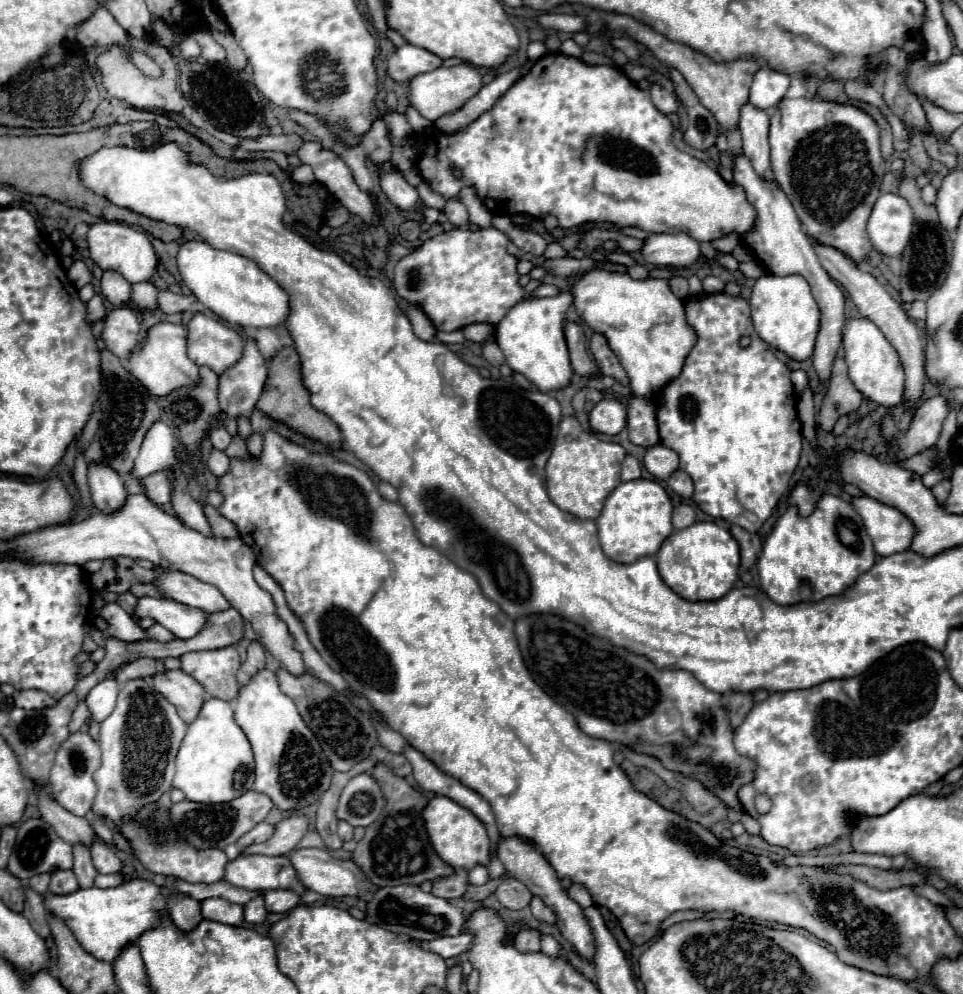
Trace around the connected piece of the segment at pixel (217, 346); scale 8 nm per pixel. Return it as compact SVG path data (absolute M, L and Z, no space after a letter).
M195 314L187 322L187 356L219 374L239 356L239 332L219 318Z

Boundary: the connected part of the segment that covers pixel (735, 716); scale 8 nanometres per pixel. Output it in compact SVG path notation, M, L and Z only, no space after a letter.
M727 692L725 702L727 702L727 708L731 710L733 728L737 728L745 720L745 716L749 714L749 710L755 704L753 692Z

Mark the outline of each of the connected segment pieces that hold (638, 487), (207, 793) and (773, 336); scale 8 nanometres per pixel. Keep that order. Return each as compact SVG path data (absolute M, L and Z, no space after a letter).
M645 478L621 482L605 500L605 508L597 518L599 544L605 556L621 564L637 562L643 556L655 556L663 540L673 532L671 510L671 500L661 484Z
M207 698L203 702L197 718L187 724L175 766L177 772L173 778L173 788L183 790L185 798L193 802L221 804L253 788L255 764L251 744L245 732L237 726L229 702L219 698Z
M765 274L757 278L749 304L751 304L751 320L755 332L769 346L785 352L793 360L807 360L813 356L821 312L803 276Z

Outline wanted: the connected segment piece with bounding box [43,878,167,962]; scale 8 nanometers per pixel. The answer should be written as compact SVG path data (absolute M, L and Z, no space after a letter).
M129 880L113 888L79 888L71 894L47 894L43 898L45 910L61 918L85 952L103 962L113 962L123 944L135 942L147 928L159 924L161 914L167 912L165 898L149 880Z

